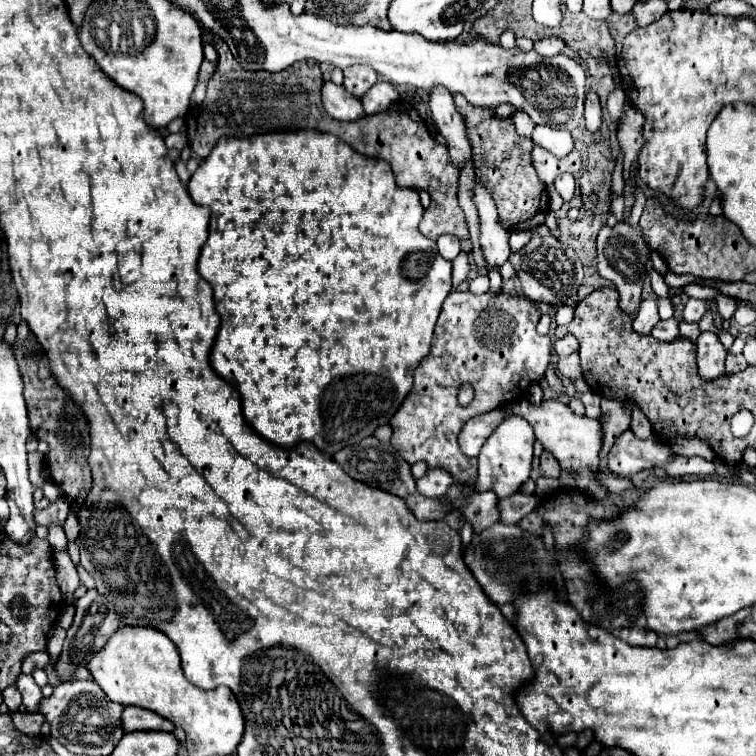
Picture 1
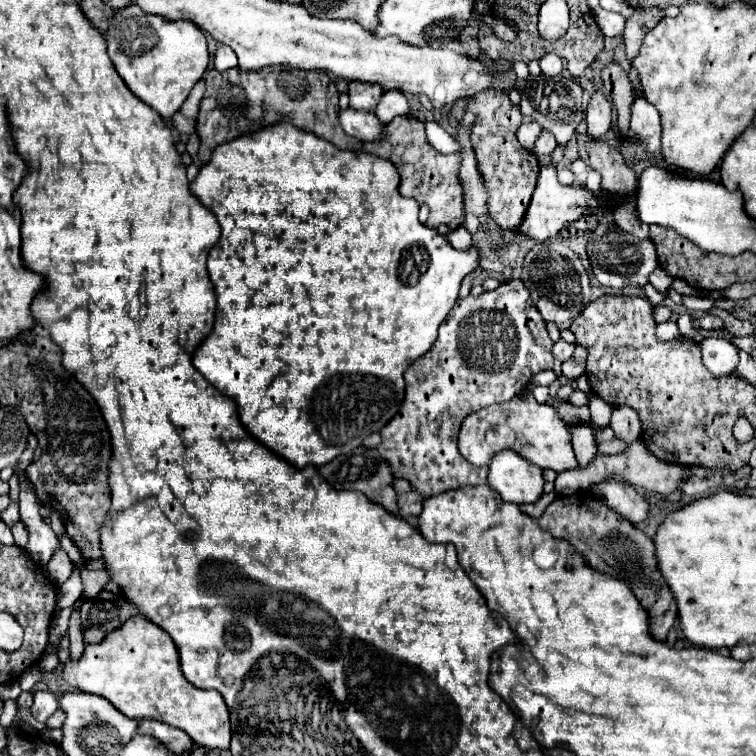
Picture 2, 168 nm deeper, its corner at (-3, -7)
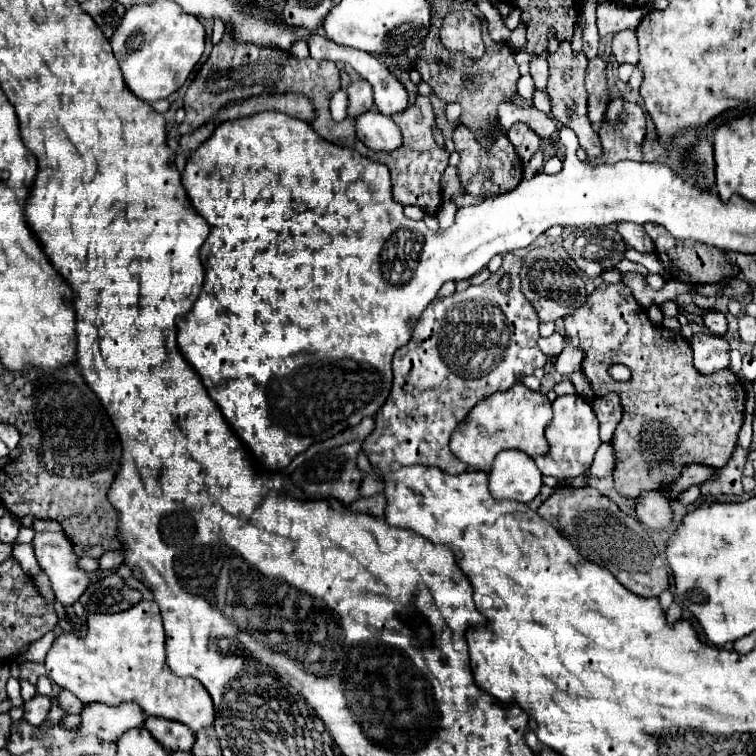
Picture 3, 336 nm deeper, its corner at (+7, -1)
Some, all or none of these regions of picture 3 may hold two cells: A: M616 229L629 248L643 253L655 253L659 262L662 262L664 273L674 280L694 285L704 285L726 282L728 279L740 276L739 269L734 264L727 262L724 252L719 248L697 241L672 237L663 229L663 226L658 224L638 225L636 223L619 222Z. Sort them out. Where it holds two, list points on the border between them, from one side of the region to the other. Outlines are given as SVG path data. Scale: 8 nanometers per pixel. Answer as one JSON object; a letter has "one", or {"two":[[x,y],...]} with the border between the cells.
{"A":{"two":[[643,225],[644,231],[653,243],[655,252]]}}

